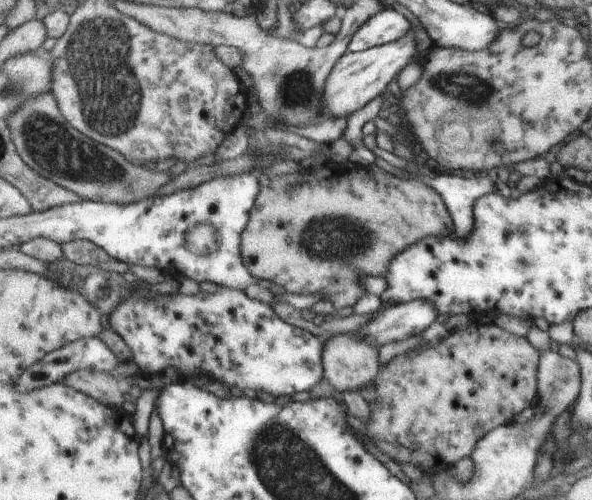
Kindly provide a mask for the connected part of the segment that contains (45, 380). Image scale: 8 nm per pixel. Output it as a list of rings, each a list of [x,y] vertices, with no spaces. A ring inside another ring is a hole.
[[[98,337],[80,339],[76,342],[68,343],[67,346],[62,347],[60,350],[48,353],[40,362],[32,365],[27,373],[23,375],[25,379],[18,381],[17,391],[28,394],[35,390],[63,382],[69,374],[81,370],[113,372],[115,365],[117,365],[115,353],[103,341],[99,340]]]

